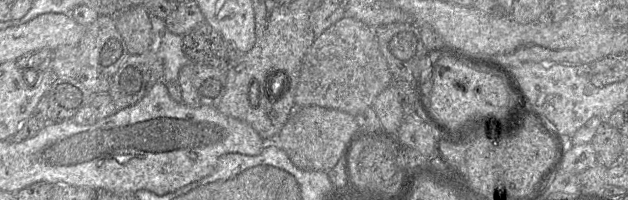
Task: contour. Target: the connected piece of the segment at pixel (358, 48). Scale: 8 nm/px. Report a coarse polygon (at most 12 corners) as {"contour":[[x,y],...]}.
{"contour":[[343,17],[301,64],[295,109],[356,116],[393,80],[372,28]]}

